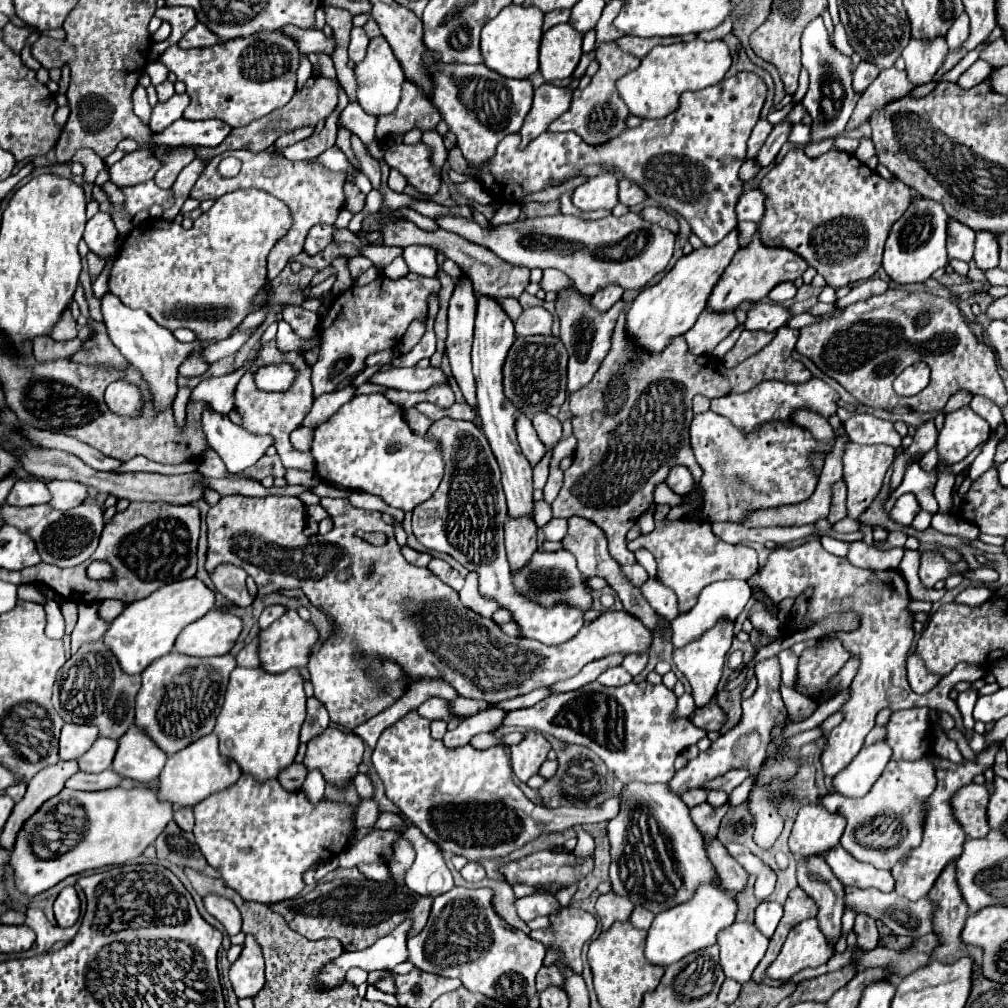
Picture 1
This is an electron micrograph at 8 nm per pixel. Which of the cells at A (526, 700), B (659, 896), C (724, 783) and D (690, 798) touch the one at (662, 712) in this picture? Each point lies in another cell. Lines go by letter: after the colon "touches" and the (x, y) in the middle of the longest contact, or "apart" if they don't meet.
A: touches (531, 705)
B: touches (645, 783)
C: apart
D: apart

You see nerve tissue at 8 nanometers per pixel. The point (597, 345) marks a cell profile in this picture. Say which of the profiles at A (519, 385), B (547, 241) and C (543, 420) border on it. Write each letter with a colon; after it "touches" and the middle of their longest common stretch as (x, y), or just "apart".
A: touches (567, 363)
B: touches (580, 292)
C: apart

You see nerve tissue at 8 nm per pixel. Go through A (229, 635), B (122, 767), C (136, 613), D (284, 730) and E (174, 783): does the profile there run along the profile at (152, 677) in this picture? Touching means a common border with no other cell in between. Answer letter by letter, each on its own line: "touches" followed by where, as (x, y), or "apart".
A: touches (198, 657)
B: touches (152, 740)
C: touches (155, 661)
D: touches (223, 699)
E: touches (190, 744)

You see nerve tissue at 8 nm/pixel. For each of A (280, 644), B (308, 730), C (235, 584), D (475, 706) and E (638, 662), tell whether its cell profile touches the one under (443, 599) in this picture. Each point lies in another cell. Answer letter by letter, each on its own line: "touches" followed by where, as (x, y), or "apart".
A: touches (309, 656)
B: touches (324, 706)
C: touches (232, 565)
D: touches (473, 698)
E: touches (636, 653)

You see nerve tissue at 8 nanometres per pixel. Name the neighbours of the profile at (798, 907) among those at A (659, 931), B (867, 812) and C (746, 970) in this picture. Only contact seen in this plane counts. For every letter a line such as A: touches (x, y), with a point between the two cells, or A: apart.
A: apart
B: apart
C: touches (761, 959)

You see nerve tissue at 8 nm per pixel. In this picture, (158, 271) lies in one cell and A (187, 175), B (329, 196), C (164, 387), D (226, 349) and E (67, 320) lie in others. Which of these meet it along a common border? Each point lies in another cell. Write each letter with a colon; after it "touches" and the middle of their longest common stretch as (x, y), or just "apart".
A: touches (166, 219)
B: touches (264, 191)
C: touches (142, 309)
D: touches (217, 341)
E: apart

